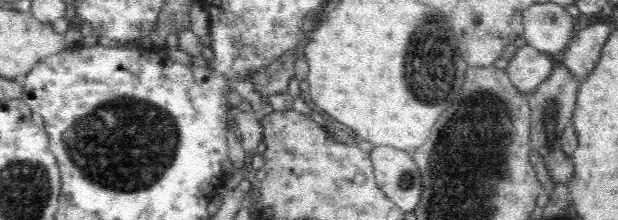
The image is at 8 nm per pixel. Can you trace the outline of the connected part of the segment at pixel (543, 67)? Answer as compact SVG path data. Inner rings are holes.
M526 44L517 48L506 70L517 89L528 95L548 79L555 63L556 57Z

